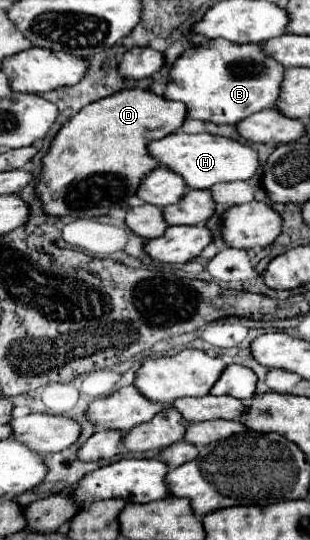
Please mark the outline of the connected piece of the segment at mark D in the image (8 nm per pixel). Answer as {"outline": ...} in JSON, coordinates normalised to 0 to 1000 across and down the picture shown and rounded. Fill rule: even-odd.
{"outline":[[[458,163],[387,167],[381,174],[361,174],[355,181],[329,181],[316,189],[297,189],[290,196],[271,196],[239,219],[226,219],[226,226],[200,233],[200,241],[181,248],[168,263],[161,281],[135,296],[142,311],[135,311],[135,326],[123,333],[116,356],[142,381],[142,393],[161,400],[290,404],[290,400],[348,396],[368,381],[413,378],[413,367],[439,359],[465,326],[516,307],[484,289],[477,267],[581,241],[594,230],[594,219],[600,219],[594,189],[535,185]]]}

